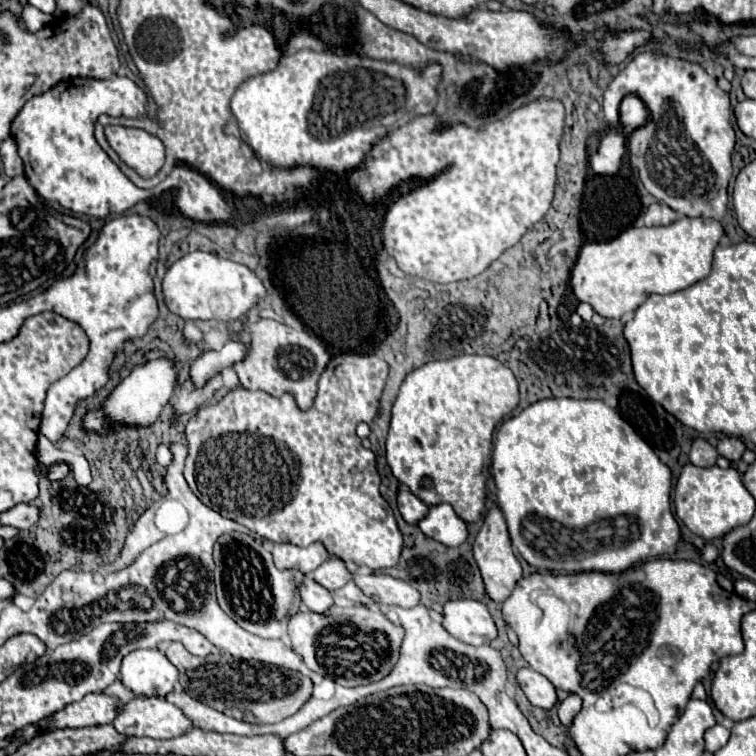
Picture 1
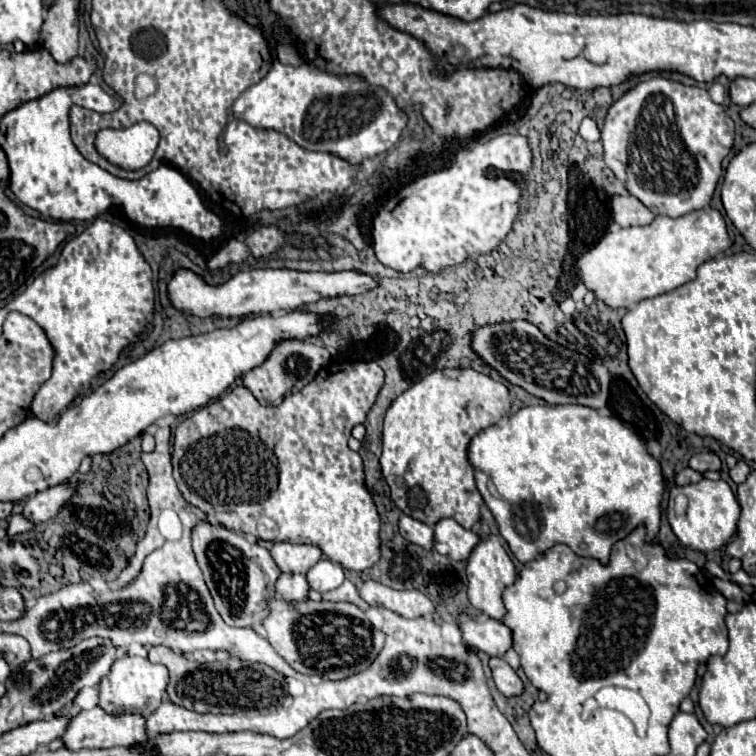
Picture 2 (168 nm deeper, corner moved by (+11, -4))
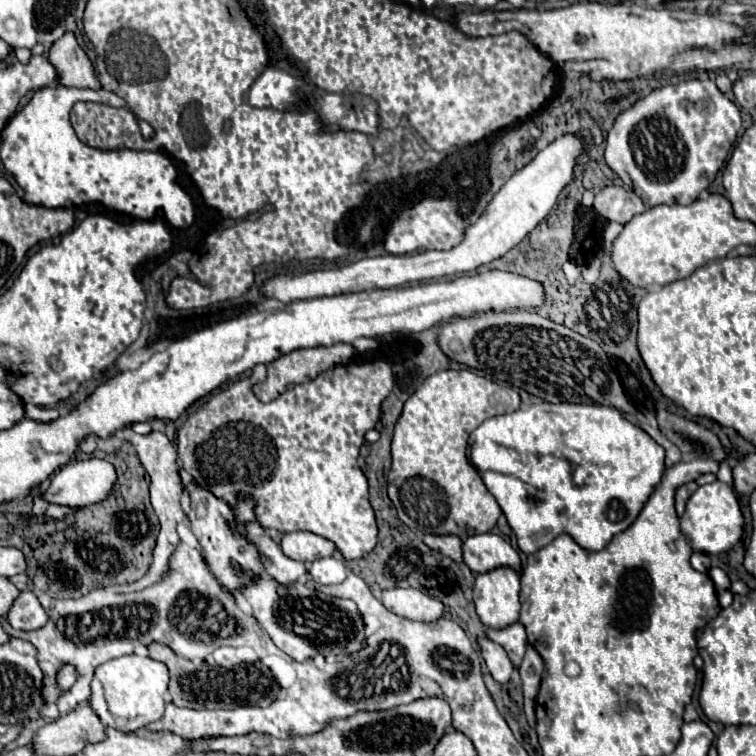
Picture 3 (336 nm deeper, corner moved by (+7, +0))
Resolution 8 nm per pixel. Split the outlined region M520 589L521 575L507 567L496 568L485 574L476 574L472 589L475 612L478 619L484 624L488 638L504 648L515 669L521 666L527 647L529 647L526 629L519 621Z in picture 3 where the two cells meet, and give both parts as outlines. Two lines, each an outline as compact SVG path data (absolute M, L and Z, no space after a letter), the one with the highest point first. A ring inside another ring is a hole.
M507 567L476 574L473 603L485 629L503 629L519 621L521 575Z
M517 621L507 628L487 629L486 634L492 642L504 648L514 668L518 669L522 664L527 647L529 647L526 629L523 624Z

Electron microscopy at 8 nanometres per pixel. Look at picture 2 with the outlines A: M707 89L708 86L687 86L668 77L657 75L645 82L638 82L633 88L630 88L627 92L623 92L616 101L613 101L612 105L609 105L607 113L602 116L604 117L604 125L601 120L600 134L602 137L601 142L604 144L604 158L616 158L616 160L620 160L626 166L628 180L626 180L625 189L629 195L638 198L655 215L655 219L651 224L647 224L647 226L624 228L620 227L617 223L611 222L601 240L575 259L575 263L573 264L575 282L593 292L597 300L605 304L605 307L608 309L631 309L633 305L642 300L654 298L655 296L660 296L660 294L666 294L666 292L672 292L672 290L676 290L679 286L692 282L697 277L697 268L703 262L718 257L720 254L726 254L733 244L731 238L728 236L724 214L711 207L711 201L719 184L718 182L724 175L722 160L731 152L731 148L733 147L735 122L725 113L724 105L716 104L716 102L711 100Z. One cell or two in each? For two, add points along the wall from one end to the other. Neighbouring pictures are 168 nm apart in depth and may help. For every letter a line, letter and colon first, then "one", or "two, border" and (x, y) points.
A: two, border (710, 207), (696, 209), (678, 217), (667, 215), (655, 216)

